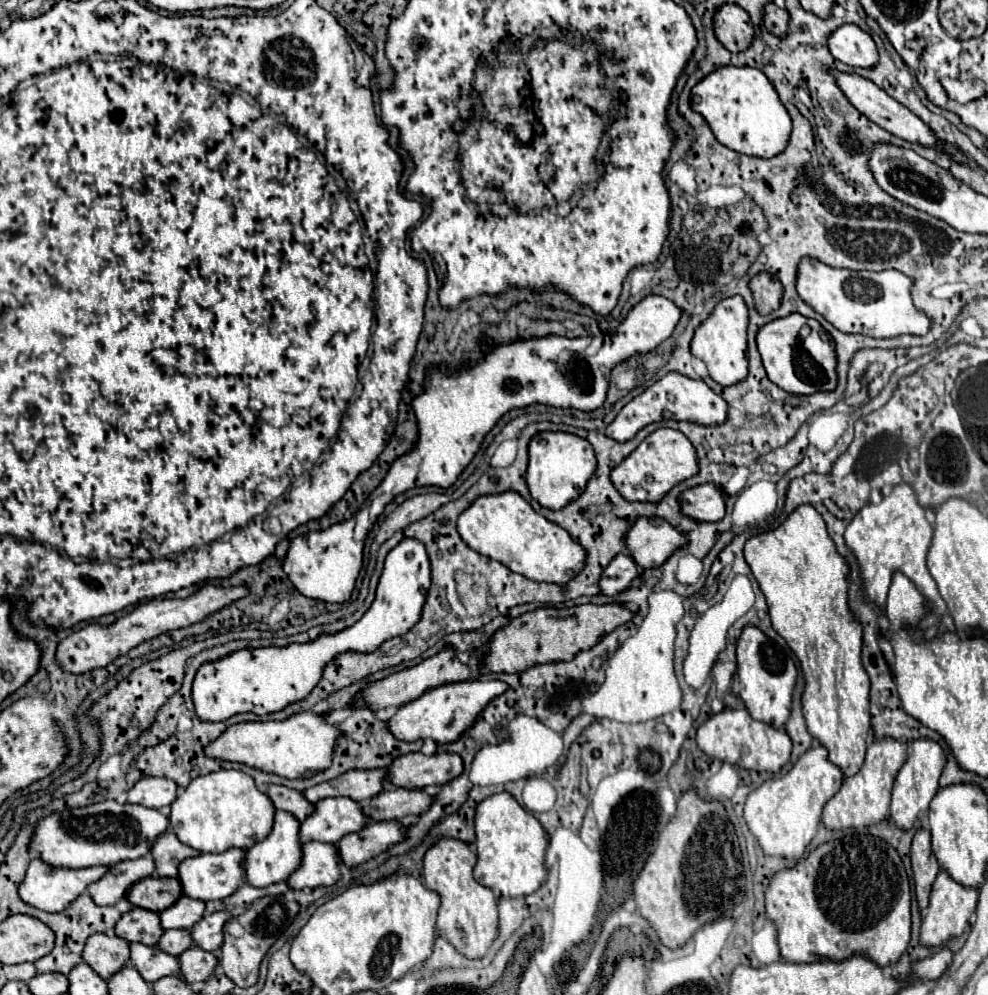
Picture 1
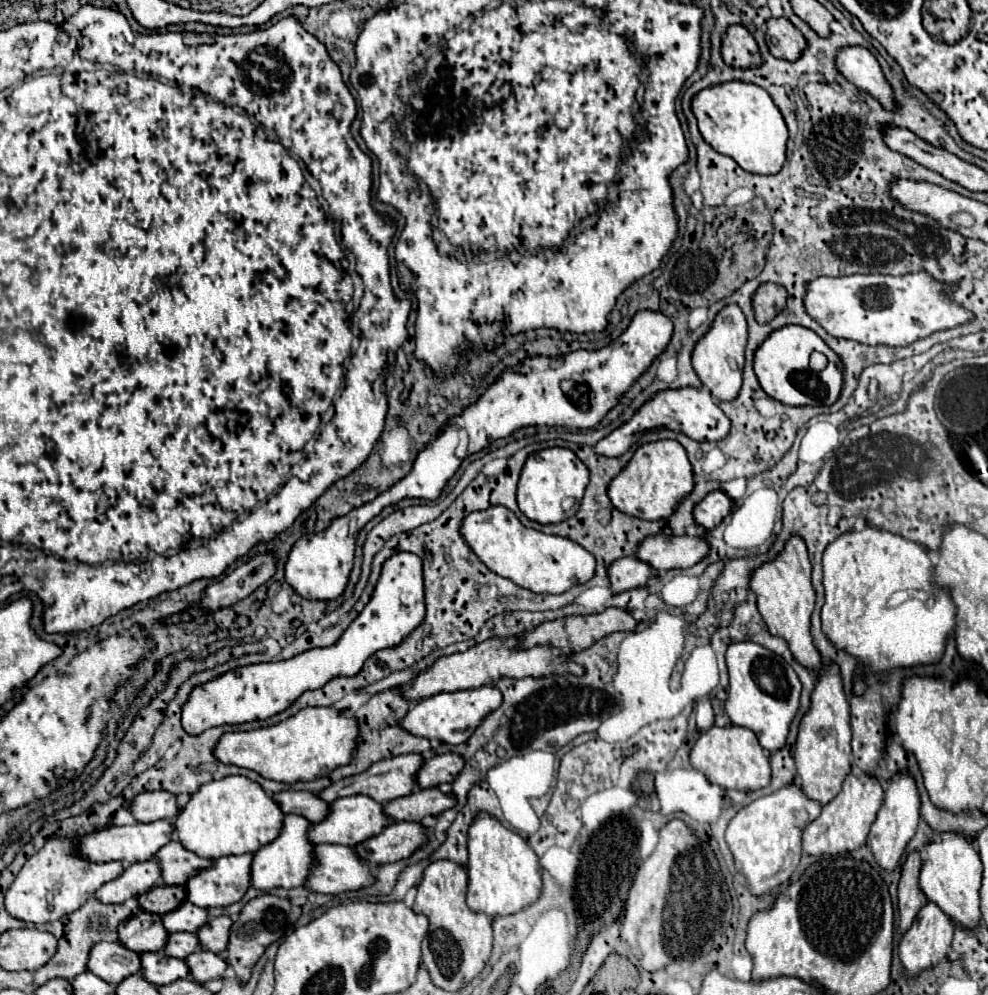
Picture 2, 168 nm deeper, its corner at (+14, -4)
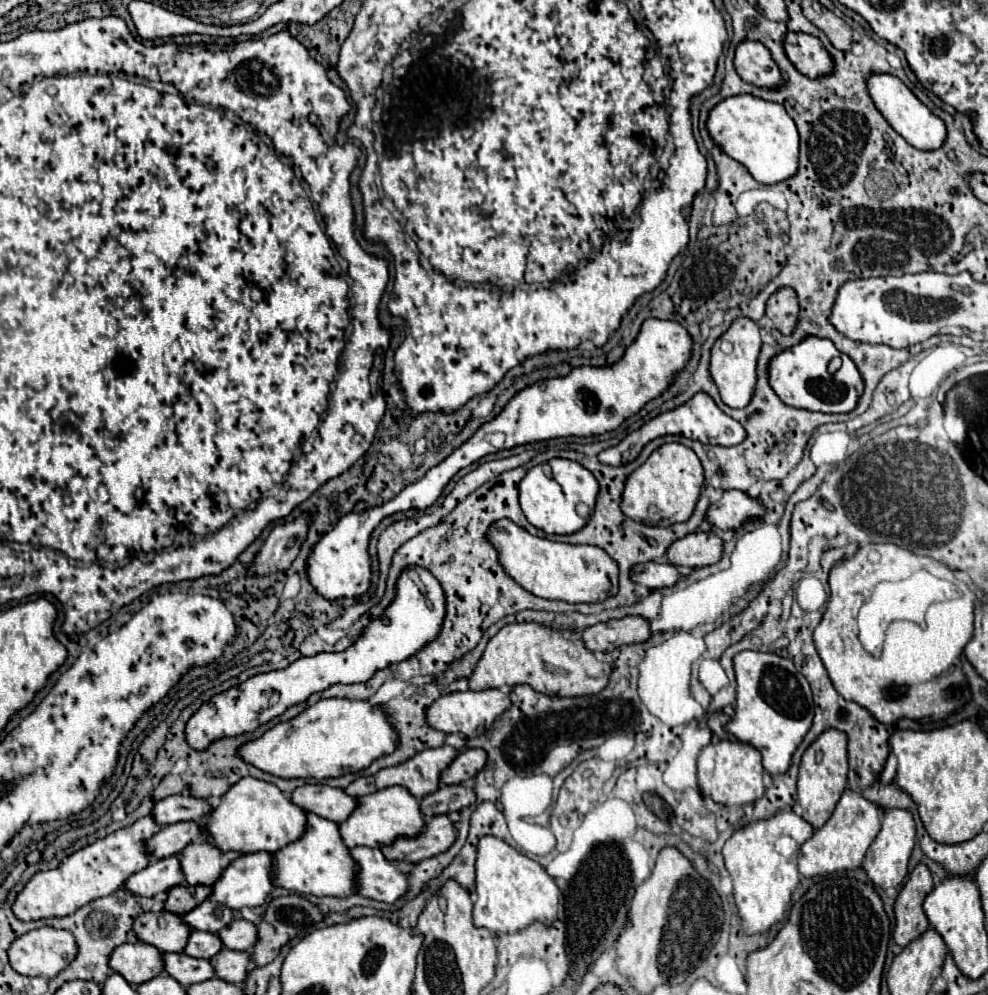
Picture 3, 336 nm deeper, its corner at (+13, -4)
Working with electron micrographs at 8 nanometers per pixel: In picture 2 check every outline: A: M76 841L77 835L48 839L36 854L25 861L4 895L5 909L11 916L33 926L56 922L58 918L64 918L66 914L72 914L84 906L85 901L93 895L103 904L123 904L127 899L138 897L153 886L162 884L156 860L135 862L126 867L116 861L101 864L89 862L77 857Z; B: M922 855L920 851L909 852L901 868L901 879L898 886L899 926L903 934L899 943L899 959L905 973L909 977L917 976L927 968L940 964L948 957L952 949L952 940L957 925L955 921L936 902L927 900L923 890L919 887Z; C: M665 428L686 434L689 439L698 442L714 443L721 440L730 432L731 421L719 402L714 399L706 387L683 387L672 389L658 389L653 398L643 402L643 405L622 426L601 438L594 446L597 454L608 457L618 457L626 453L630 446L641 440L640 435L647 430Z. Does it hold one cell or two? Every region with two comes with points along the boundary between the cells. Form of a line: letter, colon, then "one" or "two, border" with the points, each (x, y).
A: two, border (124, 867), (116, 877), (103, 883), (94, 894)
B: two, border (927, 900), (918, 910), (912, 923), (902, 933)
C: one

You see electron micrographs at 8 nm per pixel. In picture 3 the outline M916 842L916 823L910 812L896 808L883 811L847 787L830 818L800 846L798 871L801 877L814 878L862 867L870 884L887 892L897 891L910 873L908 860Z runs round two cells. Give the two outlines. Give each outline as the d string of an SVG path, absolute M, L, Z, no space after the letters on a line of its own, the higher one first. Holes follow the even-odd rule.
M847 787L830 818L800 846L798 871L801 877L823 877L860 868L868 848L881 830L882 817L881 808L866 800L862 793L854 792Z
M896 808L883 811L881 830L868 848L861 866L870 884L887 892L899 890L910 873L908 860L910 860L916 842L916 823L910 812Z

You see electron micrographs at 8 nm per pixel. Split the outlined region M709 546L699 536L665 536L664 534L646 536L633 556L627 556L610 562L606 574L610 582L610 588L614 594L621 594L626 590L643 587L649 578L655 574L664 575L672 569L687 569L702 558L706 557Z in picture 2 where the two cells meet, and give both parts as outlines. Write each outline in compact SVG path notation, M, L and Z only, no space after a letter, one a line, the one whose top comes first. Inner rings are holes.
M646 536L637 545L635 556L649 564L655 574L664 575L672 569L687 569L706 557L709 546L699 536Z
M633 555L610 562L606 574L610 588L616 595L626 590L643 587L647 580L655 575L655 572L649 564L641 562Z

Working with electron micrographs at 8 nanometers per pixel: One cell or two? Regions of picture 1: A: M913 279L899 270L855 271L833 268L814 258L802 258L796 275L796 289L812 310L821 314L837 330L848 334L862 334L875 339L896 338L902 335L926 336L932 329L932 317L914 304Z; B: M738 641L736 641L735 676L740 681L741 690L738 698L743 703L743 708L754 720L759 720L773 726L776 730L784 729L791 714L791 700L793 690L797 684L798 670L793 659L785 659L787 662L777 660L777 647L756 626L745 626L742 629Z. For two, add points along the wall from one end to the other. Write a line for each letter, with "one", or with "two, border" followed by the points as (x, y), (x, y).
A: one
B: one

